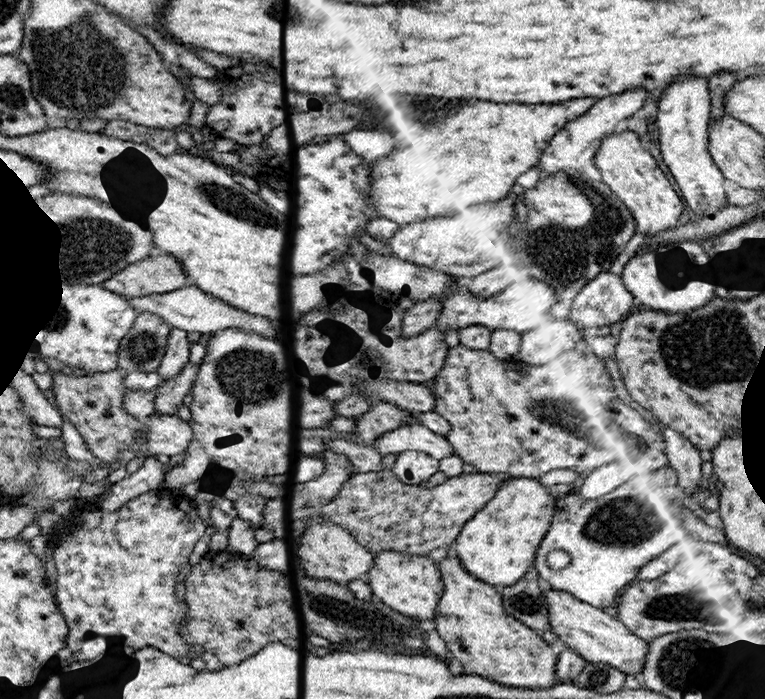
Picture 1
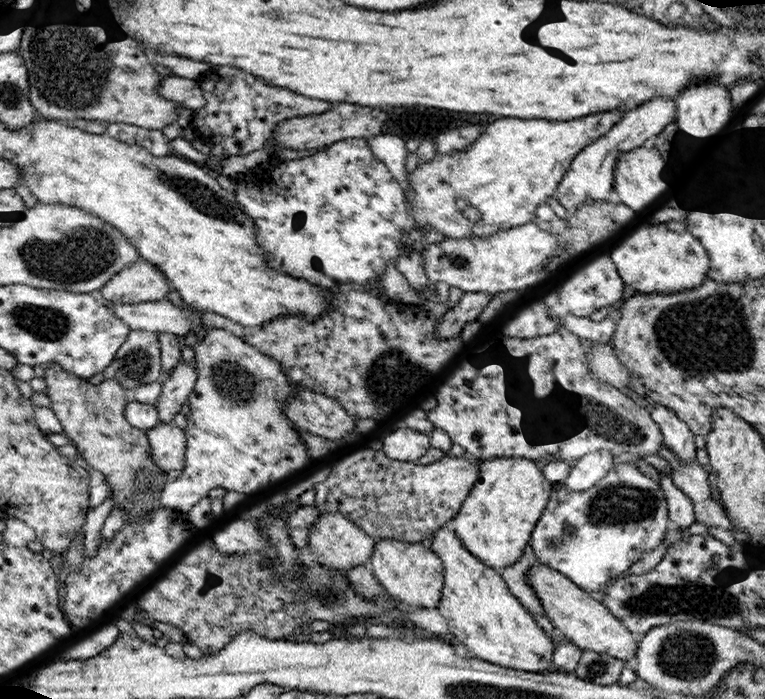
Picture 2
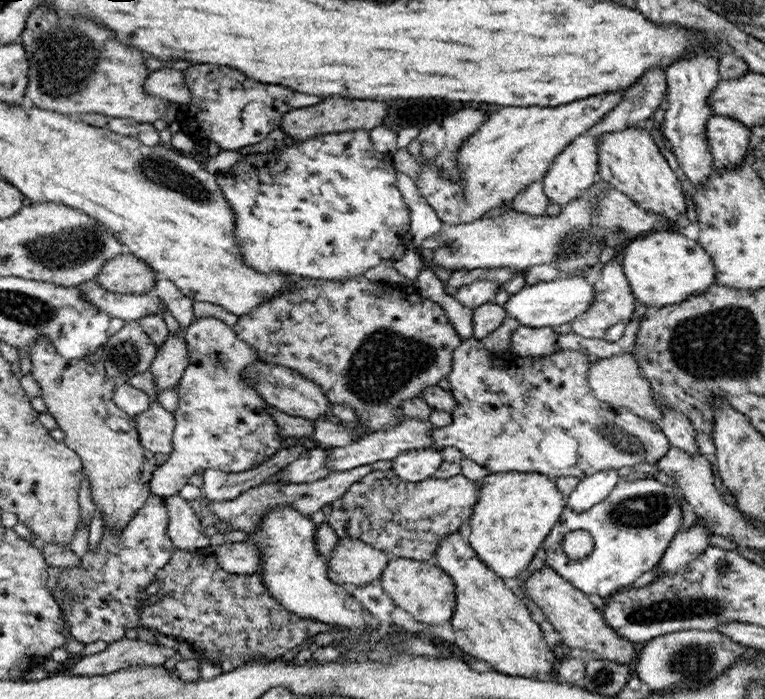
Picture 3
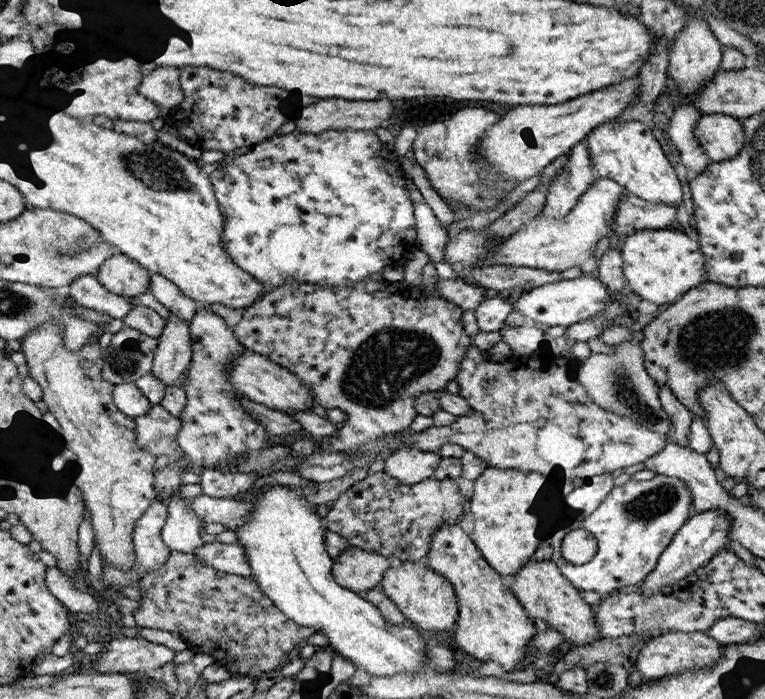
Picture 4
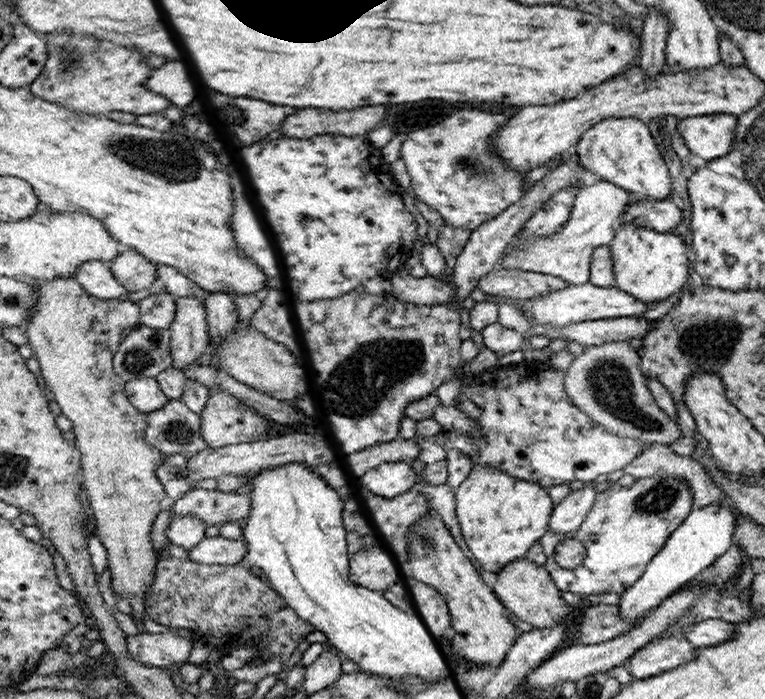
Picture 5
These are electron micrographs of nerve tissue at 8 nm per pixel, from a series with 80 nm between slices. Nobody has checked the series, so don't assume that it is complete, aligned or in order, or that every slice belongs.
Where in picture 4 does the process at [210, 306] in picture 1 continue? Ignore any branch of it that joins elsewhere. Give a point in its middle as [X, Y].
[86, 291]

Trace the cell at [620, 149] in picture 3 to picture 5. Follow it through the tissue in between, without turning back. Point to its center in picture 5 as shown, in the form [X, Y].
[621, 151]

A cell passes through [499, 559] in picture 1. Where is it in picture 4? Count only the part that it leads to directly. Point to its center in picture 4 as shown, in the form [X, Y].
[514, 512]

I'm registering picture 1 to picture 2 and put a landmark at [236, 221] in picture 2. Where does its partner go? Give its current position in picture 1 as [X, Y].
[253, 217]

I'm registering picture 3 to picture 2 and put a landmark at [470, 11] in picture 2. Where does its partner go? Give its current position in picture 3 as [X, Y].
[464, 3]

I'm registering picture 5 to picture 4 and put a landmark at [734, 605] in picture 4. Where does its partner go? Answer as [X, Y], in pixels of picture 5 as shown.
[726, 609]

